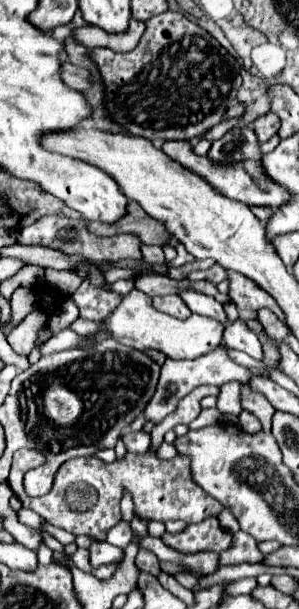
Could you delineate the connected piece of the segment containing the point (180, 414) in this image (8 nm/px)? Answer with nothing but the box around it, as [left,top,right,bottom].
[152,385,219,446]

